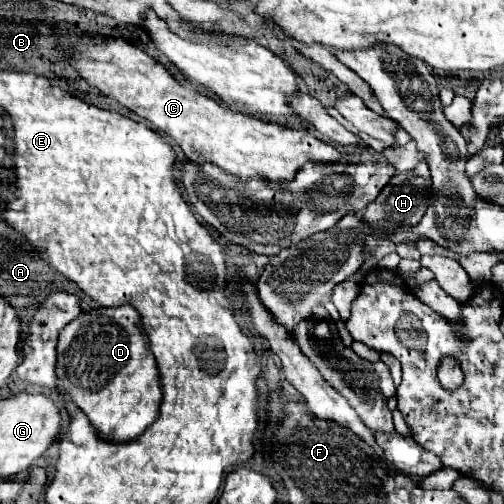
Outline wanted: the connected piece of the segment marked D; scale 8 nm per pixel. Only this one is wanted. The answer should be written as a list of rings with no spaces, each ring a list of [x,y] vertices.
[[[130,304],[82,312],[62,328],[56,354],[62,390],[88,416],[100,440],[132,442],[158,418],[162,402],[158,368],[140,330],[140,316]]]

